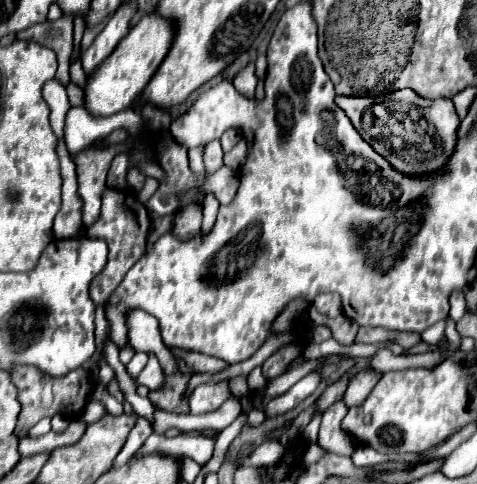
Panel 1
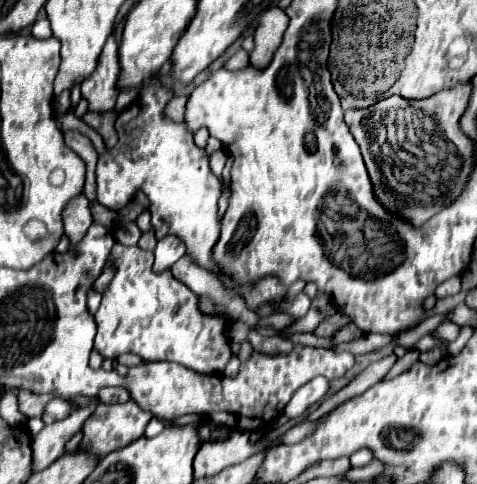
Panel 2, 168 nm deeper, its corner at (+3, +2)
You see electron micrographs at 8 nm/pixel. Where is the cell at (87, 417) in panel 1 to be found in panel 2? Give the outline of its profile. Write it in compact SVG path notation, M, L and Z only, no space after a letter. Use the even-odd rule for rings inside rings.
M53 398L47 408L45 408L45 414L43 414L43 422L45 424L53 424L55 420L63 420L67 418L71 412L75 412L75 406L63 398Z

